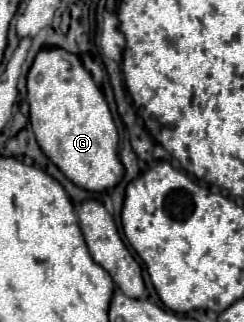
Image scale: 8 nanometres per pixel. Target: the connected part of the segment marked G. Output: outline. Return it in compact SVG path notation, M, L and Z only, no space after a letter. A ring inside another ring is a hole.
M42 47L28 71L26 89L30 125L44 155L78 187L88 191L112 189L124 175L118 159L118 131L102 91L78 55L62 47Z

